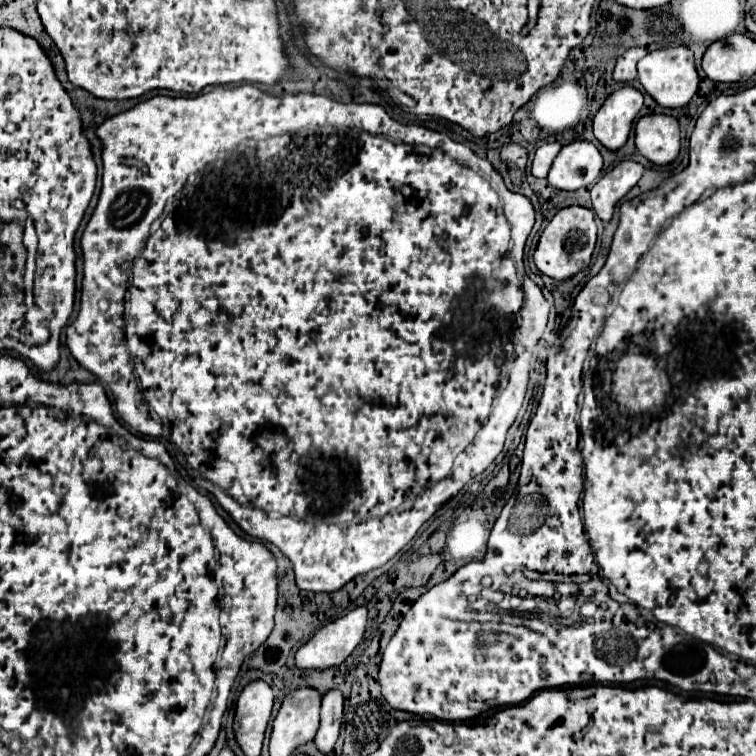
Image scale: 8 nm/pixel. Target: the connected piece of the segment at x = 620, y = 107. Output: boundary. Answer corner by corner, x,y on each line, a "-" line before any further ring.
630,85
614,91
594,115
594,137
610,151
618,151
626,145
632,123
642,109
642,93

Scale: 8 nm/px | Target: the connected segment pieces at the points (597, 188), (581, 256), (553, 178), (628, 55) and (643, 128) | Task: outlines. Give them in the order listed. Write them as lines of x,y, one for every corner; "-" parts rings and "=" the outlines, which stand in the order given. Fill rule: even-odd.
622,161
612,171
608,171
604,177
598,179
598,183
592,187
592,205
594,213
608,223
614,215
616,203
638,183
642,177
644,167
636,161
=
578,205
564,207
552,217
548,227
542,231
540,243
534,253
534,265
542,275
548,275
556,281
564,281
590,267
594,247
596,247
594,213
590,209
578,207
=
574,141
558,153
548,183
560,191
576,191
592,185
602,171
602,155
588,141
=
632,47
628,49
616,63
614,69
614,81
618,83
630,83
636,79
636,63
646,55
646,49
640,47
=
646,115
636,123
636,149
654,165
668,165
680,153
680,127
670,115

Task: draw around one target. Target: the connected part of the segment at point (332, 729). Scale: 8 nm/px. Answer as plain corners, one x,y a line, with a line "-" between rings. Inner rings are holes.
328,691
322,697
322,709
320,709
320,729
316,733
314,745
322,753
330,753
334,749
334,743
340,733
342,725
342,709
344,709
344,697
340,691

